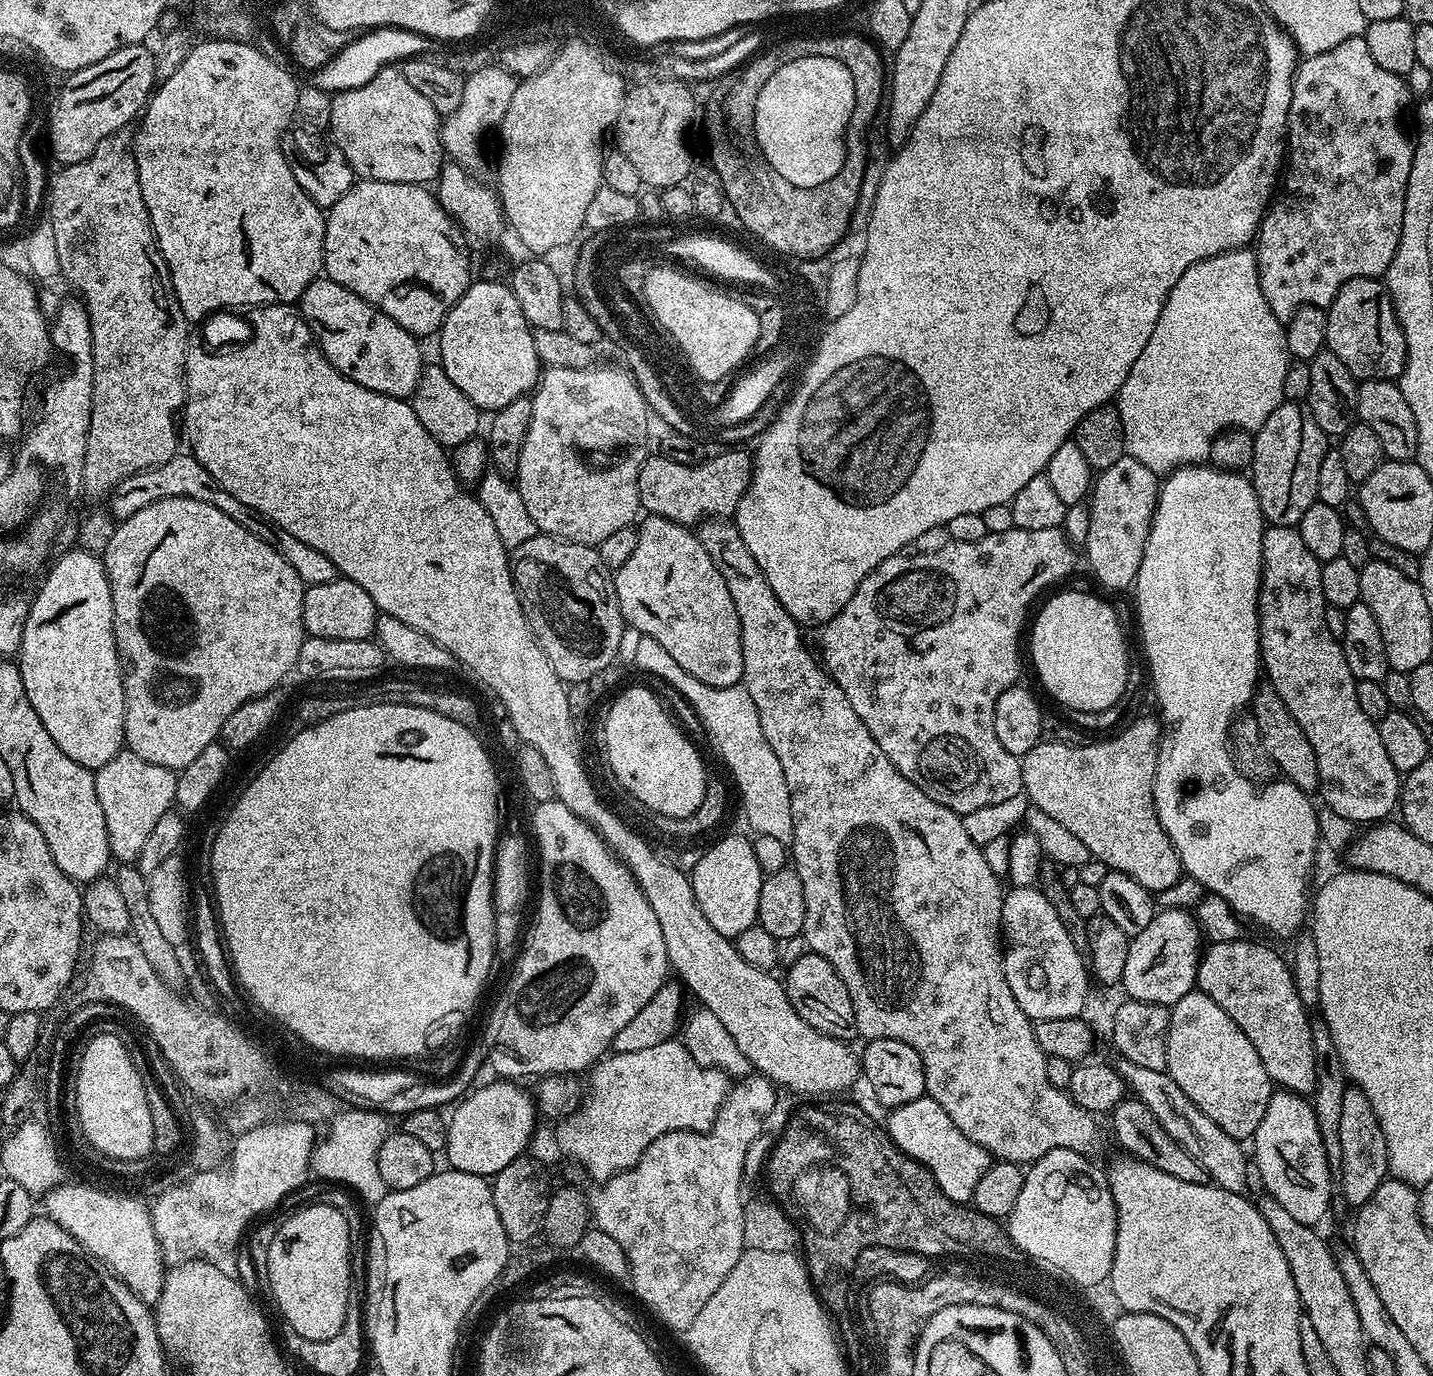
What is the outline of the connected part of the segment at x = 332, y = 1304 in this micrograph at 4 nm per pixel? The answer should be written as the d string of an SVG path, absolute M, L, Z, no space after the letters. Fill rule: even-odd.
M327 1202L305 1203L296 1208L289 1220L284 1220L272 1233L268 1247L268 1280L272 1283L272 1296L284 1315L284 1320L297 1332L300 1340L325 1340L334 1338L346 1322L347 1294L351 1288L352 1274L349 1257L352 1255L354 1238L346 1218Z

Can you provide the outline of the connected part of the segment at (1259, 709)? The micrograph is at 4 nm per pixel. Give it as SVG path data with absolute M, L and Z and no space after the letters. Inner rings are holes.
M1262 682L1257 685L1252 696L1250 714L1257 724L1259 745L1269 758L1278 766L1279 772L1285 779L1298 786L1303 792L1314 794L1319 791L1320 775L1314 758L1314 748L1310 746L1306 734L1294 721L1293 715L1286 710L1286 704L1278 696L1271 684Z

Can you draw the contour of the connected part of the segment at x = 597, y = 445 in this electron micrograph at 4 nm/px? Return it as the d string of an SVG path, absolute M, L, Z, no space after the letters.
M595 364L582 368L548 366L541 371L530 396L530 426L514 469L514 485L541 533L572 544L598 546L602 538L629 527L641 511L638 474L650 455L650 411L636 381L623 367Z

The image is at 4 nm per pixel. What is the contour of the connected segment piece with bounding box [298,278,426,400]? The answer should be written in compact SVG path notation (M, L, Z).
M327 278L310 282L299 298L298 307L324 357L343 376L383 396L399 400L411 397L424 373L426 359L420 353L421 341L398 326L394 318L346 290L346 286L338 286L338 282Z

